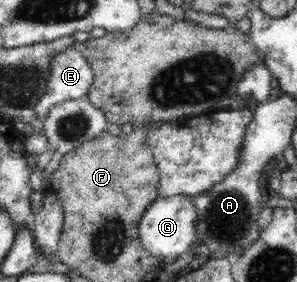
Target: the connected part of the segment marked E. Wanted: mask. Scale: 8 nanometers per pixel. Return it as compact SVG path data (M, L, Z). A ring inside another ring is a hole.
M74 44L50 62L50 78L45 93L35 106L38 120L44 122L56 104L86 97L95 79L95 71Z

